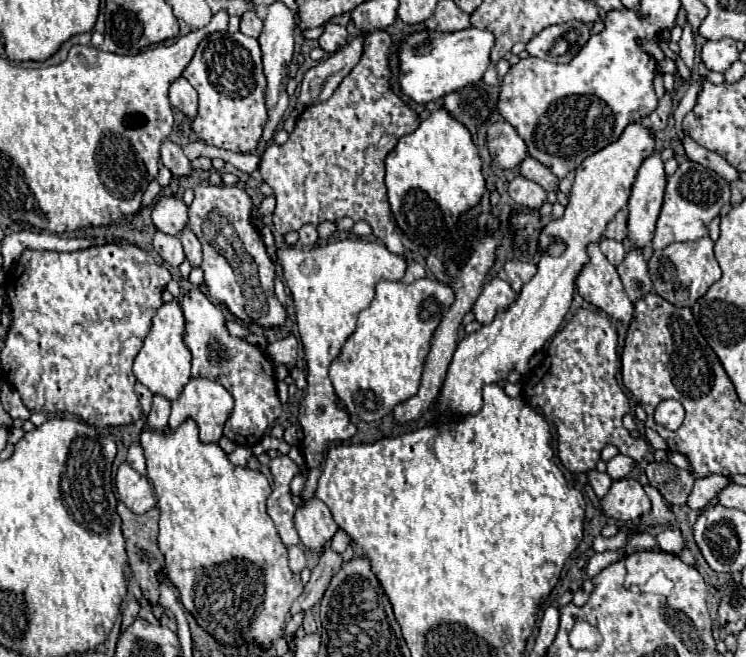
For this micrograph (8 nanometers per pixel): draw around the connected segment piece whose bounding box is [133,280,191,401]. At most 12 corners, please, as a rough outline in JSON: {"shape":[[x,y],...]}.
{"shape":[[180,287],[153,315],[137,381],[169,401],[191,379]]}

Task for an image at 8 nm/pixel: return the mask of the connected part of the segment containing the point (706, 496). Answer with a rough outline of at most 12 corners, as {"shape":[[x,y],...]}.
{"shape":[[723,475],[695,477],[687,499],[691,509],[703,509],[729,485]]}

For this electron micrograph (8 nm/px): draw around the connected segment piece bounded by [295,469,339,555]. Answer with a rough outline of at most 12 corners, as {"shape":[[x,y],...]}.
{"shape":[[321,469],[309,471],[305,507],[295,515],[303,547],[325,551],[339,529],[327,505],[313,497]]}

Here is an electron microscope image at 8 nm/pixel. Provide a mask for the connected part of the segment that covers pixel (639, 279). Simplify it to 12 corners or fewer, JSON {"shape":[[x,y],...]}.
{"shape":[[631,247],[617,265],[625,293],[637,301],[651,291],[643,249]]}

